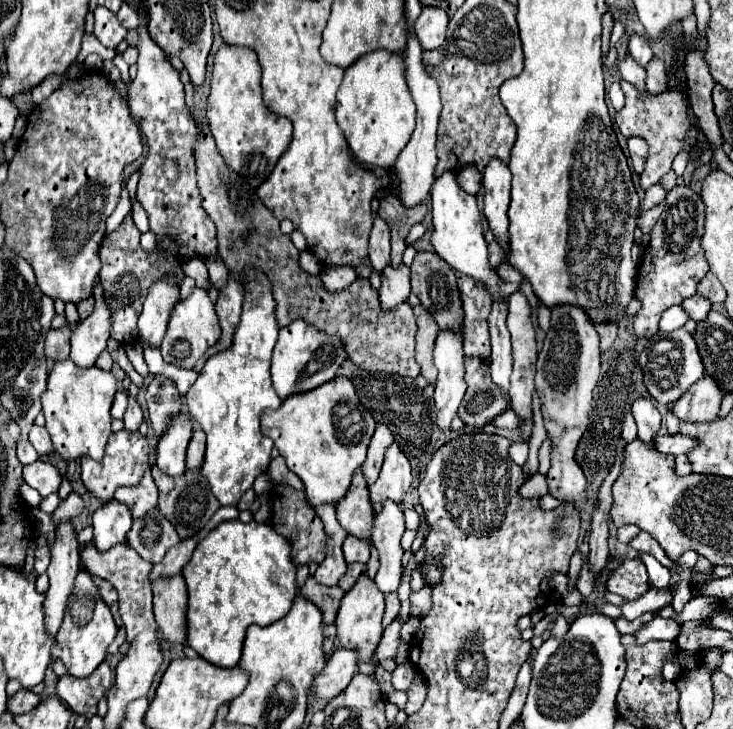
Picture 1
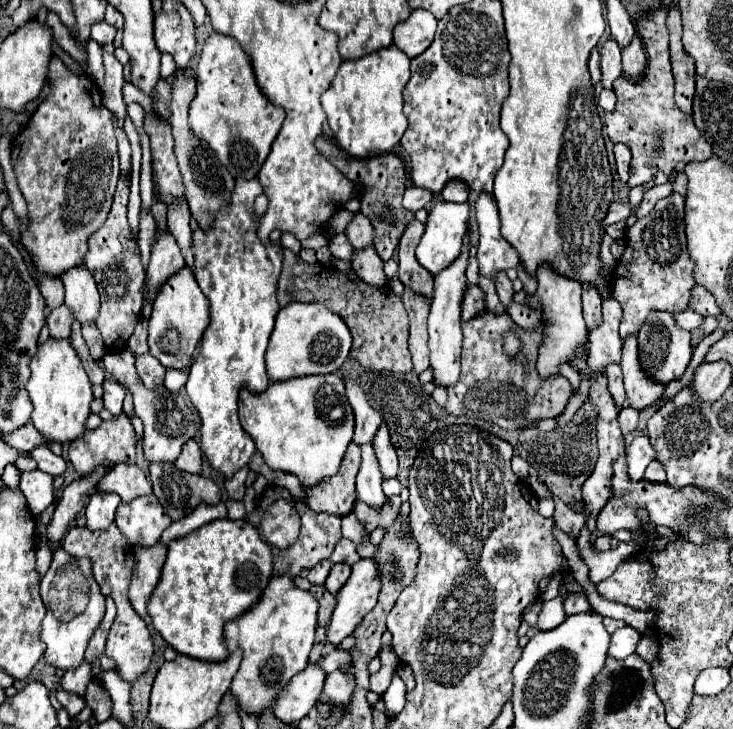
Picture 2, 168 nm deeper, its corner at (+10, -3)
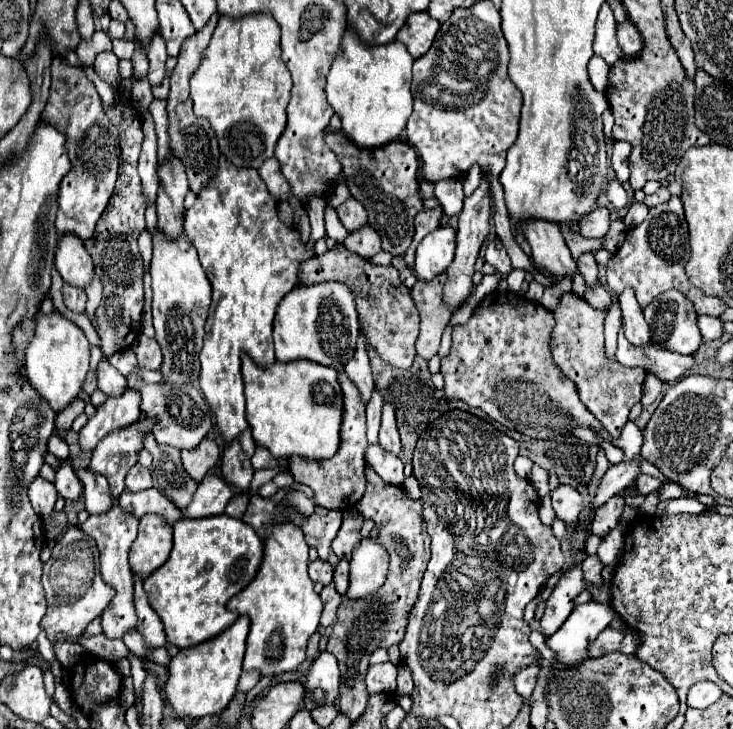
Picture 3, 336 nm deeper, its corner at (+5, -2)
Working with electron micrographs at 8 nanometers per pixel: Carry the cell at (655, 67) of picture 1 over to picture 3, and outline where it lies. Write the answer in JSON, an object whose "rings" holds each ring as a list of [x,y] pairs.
{"rings":[[[625,21],[623,25],[617,25],[617,41],[619,41],[619,45],[623,49],[623,55],[627,59],[635,59],[643,49],[641,35],[631,21]]]}

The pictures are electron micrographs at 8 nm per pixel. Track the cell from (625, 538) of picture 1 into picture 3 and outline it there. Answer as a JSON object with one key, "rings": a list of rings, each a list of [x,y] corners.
{"rings":[[[589,555],[583,563],[583,573],[585,573],[585,583],[593,583],[593,585],[605,585],[605,581],[601,579],[601,569],[603,563],[599,559],[599,555]]]}

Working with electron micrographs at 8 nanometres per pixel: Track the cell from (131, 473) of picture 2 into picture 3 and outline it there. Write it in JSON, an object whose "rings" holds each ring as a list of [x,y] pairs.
{"rings":[[[135,463],[135,465],[129,469],[127,477],[125,477],[125,491],[135,493],[135,491],[145,491],[145,489],[149,489],[149,487],[153,487],[151,471],[145,469],[145,467],[141,467],[139,463]]]}

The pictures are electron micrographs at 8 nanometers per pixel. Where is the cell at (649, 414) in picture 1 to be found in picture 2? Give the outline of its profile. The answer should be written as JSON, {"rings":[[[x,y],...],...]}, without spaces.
{"rings":[[[636,334],[626,336],[622,344],[622,362],[620,362],[622,374],[624,374],[624,388],[628,396],[628,404],[632,408],[644,410],[646,406],[652,406],[666,390],[668,384],[660,384],[656,380],[650,380],[646,372],[640,366],[638,358],[638,338]]]}

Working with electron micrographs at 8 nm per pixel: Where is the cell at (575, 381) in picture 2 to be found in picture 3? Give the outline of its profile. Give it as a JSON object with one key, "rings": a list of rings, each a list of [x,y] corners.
{"rings":[[[591,428],[591,430],[601,440],[600,447],[602,447],[604,449],[604,451],[606,453],[606,457],[612,465],[619,464],[621,461],[623,461],[624,453],[621,449],[616,448],[609,441],[604,440],[597,430],[592,429],[592,428]]]}

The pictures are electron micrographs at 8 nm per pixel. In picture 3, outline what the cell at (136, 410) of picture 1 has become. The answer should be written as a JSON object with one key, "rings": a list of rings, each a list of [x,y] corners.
{"rings":[[[105,357],[101,359],[101,363],[97,367],[97,381],[99,381],[99,389],[107,397],[121,395],[121,391],[125,391],[125,387],[127,387],[127,379],[115,367],[111,367]]]}

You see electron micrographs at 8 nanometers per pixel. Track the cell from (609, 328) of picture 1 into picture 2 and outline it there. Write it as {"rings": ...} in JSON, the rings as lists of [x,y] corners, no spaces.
{"rings":[[[582,284],[582,302],[584,302],[584,320],[588,324],[588,328],[596,328],[602,322],[602,298],[598,294],[598,288],[594,284]]]}

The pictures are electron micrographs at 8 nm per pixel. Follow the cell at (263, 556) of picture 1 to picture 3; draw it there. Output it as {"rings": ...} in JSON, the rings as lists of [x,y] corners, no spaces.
{"rings":[[[217,515],[205,519],[179,519],[173,525],[173,551],[169,559],[145,581],[149,605],[165,625],[169,643],[195,647],[223,633],[238,614],[227,608],[233,595],[255,579],[265,545],[257,531],[235,517]]]}

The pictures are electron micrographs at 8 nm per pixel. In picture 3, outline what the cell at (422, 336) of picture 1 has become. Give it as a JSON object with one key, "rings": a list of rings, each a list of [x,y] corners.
{"rings":[[[445,273],[437,275],[429,283],[423,283],[421,279],[417,279],[417,283],[411,289],[411,297],[421,315],[421,327],[419,327],[419,337],[417,337],[415,349],[417,349],[417,355],[427,361],[433,355],[437,355],[443,329],[453,313],[447,307],[443,307],[443,301],[441,301],[441,291],[443,291],[445,279],[447,279]]]}

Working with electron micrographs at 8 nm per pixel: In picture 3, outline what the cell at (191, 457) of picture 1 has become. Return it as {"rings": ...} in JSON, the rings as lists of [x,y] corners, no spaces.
{"rings":[[[203,439],[195,449],[181,451],[183,465],[195,481],[201,481],[207,475],[207,471],[217,465],[219,455],[221,455],[221,449],[217,447],[215,441],[209,441],[209,439]]]}

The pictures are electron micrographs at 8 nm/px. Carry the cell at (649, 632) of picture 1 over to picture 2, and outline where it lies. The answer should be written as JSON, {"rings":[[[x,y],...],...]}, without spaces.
{"rings":[[[624,626],[620,630],[616,630],[612,636],[610,636],[610,648],[608,648],[608,656],[612,658],[618,658],[618,660],[624,660],[626,656],[630,656],[636,648],[640,640],[640,632],[630,628],[630,626]]]}

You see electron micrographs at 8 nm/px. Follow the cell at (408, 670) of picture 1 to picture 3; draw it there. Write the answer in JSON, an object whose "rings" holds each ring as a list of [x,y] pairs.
{"rings":[[[391,661],[371,665],[367,671],[367,689],[371,693],[395,693],[395,679],[397,679],[397,665]]]}

